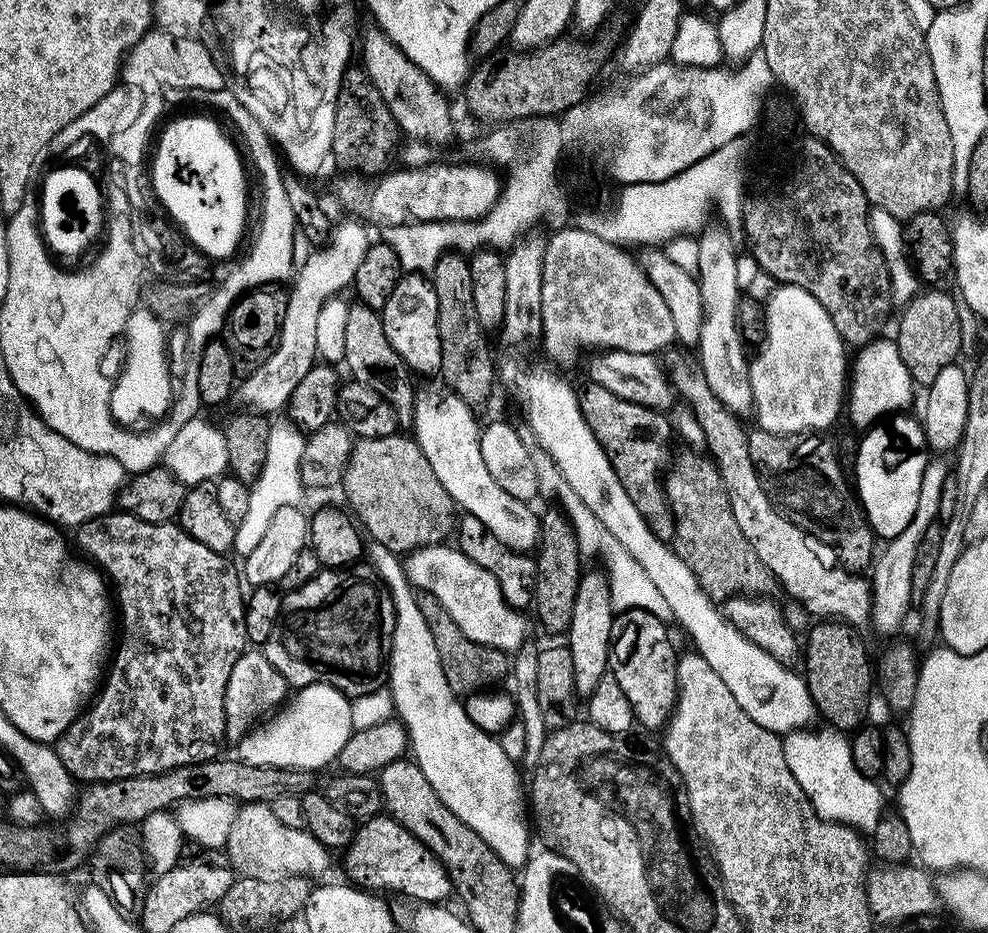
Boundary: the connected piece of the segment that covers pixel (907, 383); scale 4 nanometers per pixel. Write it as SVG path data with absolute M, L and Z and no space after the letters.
M877 338L857 351L848 386L847 412L859 430L866 430L888 415L903 411L912 400L912 376L893 339Z

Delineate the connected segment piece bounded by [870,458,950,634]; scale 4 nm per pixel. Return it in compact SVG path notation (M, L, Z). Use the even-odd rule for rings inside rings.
M944 458L929 459L926 470L922 474L922 487L918 490L918 507L914 509L914 518L910 518L910 523L906 525L906 530L898 534L892 540L883 545L882 551L875 557L870 568L870 583L872 586L872 619L871 627L882 634L892 634L904 624L904 619L908 616L908 607L913 607L914 597L912 595L912 575L914 574L914 554L918 554L918 542L922 542L922 534L926 534L926 529L937 523L939 517L939 502L942 499L942 488L946 478L950 474L950 464Z

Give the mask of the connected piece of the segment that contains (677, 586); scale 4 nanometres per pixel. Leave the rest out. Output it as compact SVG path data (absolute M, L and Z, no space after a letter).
M508 364L505 368L503 365L502 368L503 383L505 380L516 391L516 396L520 399L525 414L528 415L528 428L536 435L535 443L546 450L546 454L558 466L562 478L566 478L566 482L570 482L570 490L574 490L574 494L578 494L578 498L582 498L582 502L586 502L588 512L596 515L595 523L603 531L609 532L618 542L622 542L622 546L626 550L630 550L634 562L638 562L638 566L642 566L642 570L646 570L646 574L650 574L650 582L654 582L654 586L658 586L662 598L666 598L666 602L670 606L672 620L680 623L692 635L692 640L696 643L693 644L695 651L699 652L702 658L706 658L706 662L710 662L710 670L714 670L714 674L718 674L718 678L722 678L722 682L726 682L726 686L730 690L730 694L734 694L738 706L742 706L742 710L746 710L746 714L750 714L750 718L754 718L754 722L758 722L758 726L766 726L766 730L771 732L787 734L807 729L811 725L808 723L814 718L817 719L818 713L815 703L811 700L805 677L799 671L798 673L792 672L796 670L789 665L770 658L770 654L766 654L766 650L762 650L762 646L754 646L754 642L750 642L750 638L742 635L724 617L717 601L711 600L704 593L694 570L690 570L690 566L686 566L686 562L682 562L675 547L659 540L652 533L650 526L642 518L638 506L634 506L630 494L626 494L626 486L622 486L606 450L602 450L598 438L594 438L594 430L590 430L590 426L586 426L586 418L582 418L577 389L575 387L572 389L559 376L560 372L555 367L544 364L532 364L529 368L519 368L516 364Z

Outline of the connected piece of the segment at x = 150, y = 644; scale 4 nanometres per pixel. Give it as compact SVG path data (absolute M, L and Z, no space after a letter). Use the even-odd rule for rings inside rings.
M113 510L107 512L105 516L90 518L84 524L79 525L75 532L76 540L80 543L81 550L85 552L83 555L88 557L96 552L97 561L95 560L95 563L110 577L110 584L114 589L114 600L118 605L118 624L119 627L120 624L124 627L124 633L120 636L120 645L117 648L115 645L114 655L111 657L110 667L106 672L106 679L103 681L98 695L81 711L75 722L54 741L58 758L62 758L62 766L66 766L66 770L77 782L101 784L122 778L149 776L178 766L217 759L221 755L220 743L225 743L226 740L224 735L226 682L230 682L230 670L234 670L234 662L246 651L250 644L246 630L246 618L244 617L246 592L245 589L244 592L240 589L240 586L242 587L242 576L237 565L235 568L228 561L229 557L225 553L210 550L210 546L202 546L202 542L190 538L190 534L186 534L179 523L151 524L145 520L139 520L131 512L123 510Z

